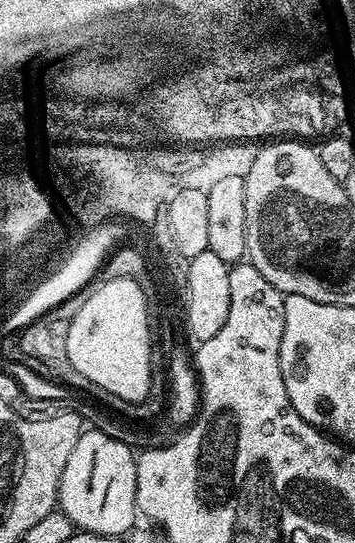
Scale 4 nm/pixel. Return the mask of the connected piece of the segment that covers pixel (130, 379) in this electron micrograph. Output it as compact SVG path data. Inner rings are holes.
M125 277L122 280L108 281L100 294L92 291L82 299L80 313L72 321L72 329L68 329L68 361L76 365L79 373L84 373L92 385L100 385L100 389L108 389L108 393L116 393L116 397L124 397L129 403L146 403L150 395L150 328L145 293L136 280Z

